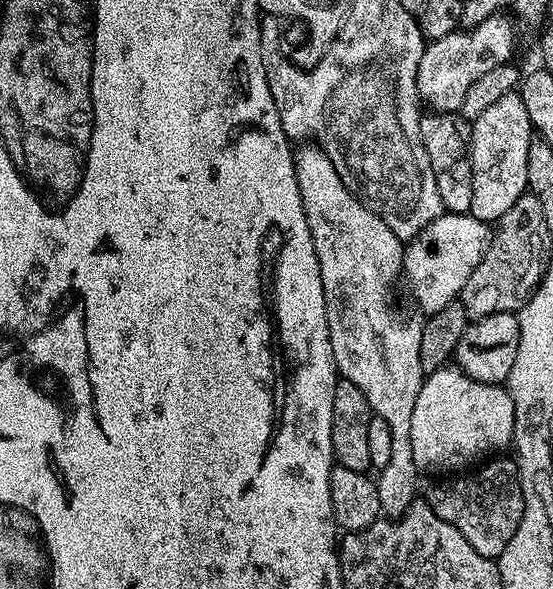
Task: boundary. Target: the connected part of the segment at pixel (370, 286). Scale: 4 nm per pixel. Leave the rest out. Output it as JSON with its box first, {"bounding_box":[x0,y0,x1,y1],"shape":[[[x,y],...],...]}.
{"bounding_box":[294,145,424,517],"shape":[[[302,145],[294,151],[296,181],[300,185],[300,197],[304,201],[304,213],[308,229],[312,233],[316,247],[316,257],[320,264],[321,285],[324,287],[325,316],[328,320],[329,340],[332,346],[333,361],[339,376],[356,385],[370,402],[373,414],[388,421],[392,432],[392,457],[388,465],[377,472],[376,482],[380,493],[382,515],[397,517],[412,505],[416,498],[420,472],[412,457],[412,409],[422,388],[424,372],[420,365],[420,336],[422,326],[410,319],[394,299],[394,283],[399,282],[402,272],[403,240],[396,237],[384,221],[372,209],[364,206],[354,192],[348,190],[345,181],[336,173],[332,161],[317,145]]]}

